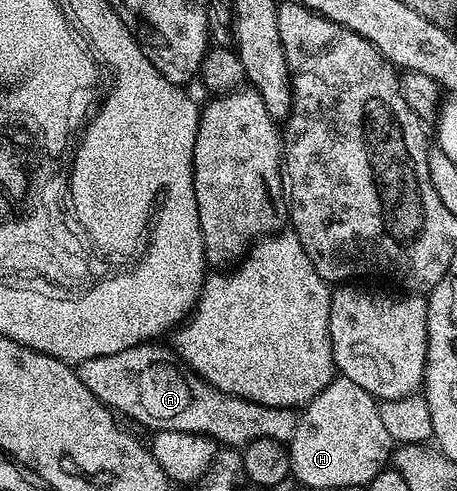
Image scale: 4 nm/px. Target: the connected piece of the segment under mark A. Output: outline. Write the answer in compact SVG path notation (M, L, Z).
M152 341L115 352L111 356L97 356L95 360L76 363L79 380L87 384L94 396L107 400L110 410L126 414L133 422L146 426L149 432L158 430L236 431L239 418L244 417L247 403L234 394L224 394L205 382L175 357L168 345L155 346Z

